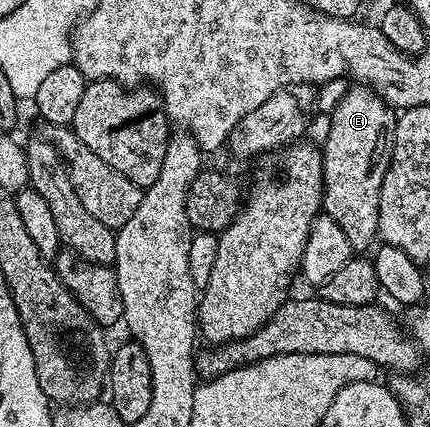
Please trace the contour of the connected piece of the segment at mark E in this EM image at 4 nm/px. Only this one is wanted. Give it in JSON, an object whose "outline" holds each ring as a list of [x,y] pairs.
{"outline":[[[352,85],[348,93],[344,93],[340,105],[336,105],[334,112],[328,116],[330,128],[326,131],[326,140],[320,143],[324,169],[322,211],[332,217],[340,229],[344,229],[344,237],[348,237],[351,248],[358,253],[369,252],[375,246],[378,222],[382,219],[382,186],[386,183],[386,174],[392,171],[395,118],[395,108],[386,104],[371,87]]]}

